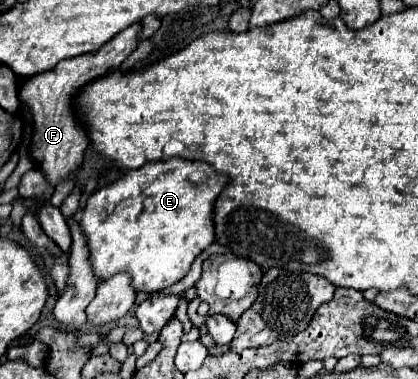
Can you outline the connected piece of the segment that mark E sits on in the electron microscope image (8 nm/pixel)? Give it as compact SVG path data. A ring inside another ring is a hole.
M173 157L169 161L145 163L141 169L127 171L121 179L95 191L87 199L87 205L79 217L79 225L85 233L87 249L89 249L89 263L97 279L103 281L115 273L129 273L131 287L137 293L157 293L181 281L189 273L199 253L215 241L213 219L211 219L213 203L217 195L221 193L221 189L225 187L225 183L227 183L225 175L219 175L207 163L185 161L181 157ZM193 171L205 171L207 179L201 185L191 183L189 175Z

